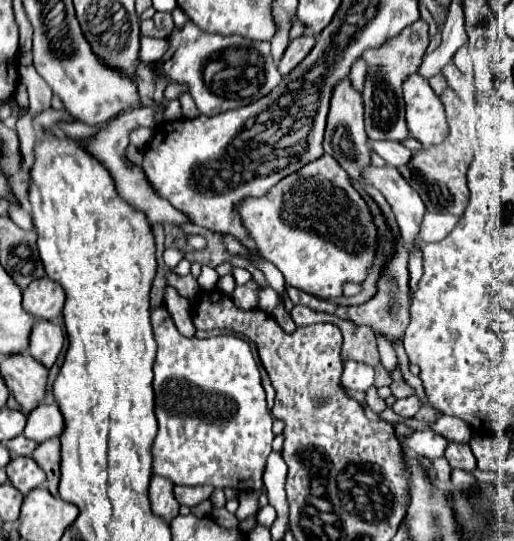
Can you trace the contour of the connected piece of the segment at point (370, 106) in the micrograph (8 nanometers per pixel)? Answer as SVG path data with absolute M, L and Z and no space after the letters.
M417 20L413 22L413 26L407 26L397 38L389 38L385 46L379 46L377 50L365 50L363 60L367 62L369 72L363 86L363 102L365 102L365 128L369 140L401 142L409 136L409 130L405 126L405 104L401 102L401 86L405 78L417 72L427 44L429 44L427 24L425 20Z

